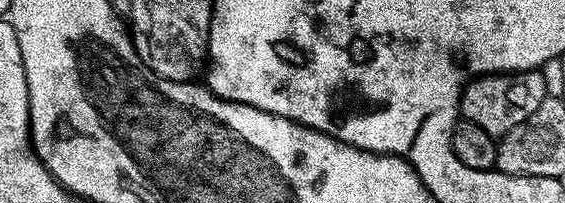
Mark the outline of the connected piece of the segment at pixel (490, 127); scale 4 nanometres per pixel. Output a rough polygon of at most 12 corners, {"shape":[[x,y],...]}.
{"shape":[[543,70],[471,79],[460,114],[494,137],[549,98]]}

